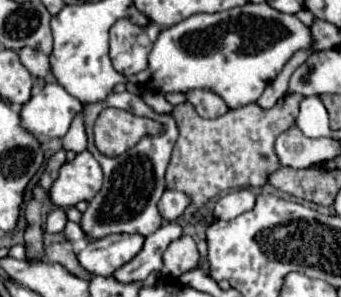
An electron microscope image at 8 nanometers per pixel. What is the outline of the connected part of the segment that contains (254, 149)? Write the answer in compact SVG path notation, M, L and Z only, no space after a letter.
M286 94L268 110L252 102L238 110L228 110L214 120L200 118L190 102L172 108L180 136L166 170L166 188L184 192L190 198L190 204L184 210L184 220L190 220L194 212L202 210L208 200L218 196L218 190L226 192L242 186L258 188L268 182L268 176L280 168L274 154L274 142L282 132L294 126L300 100L300 94Z

